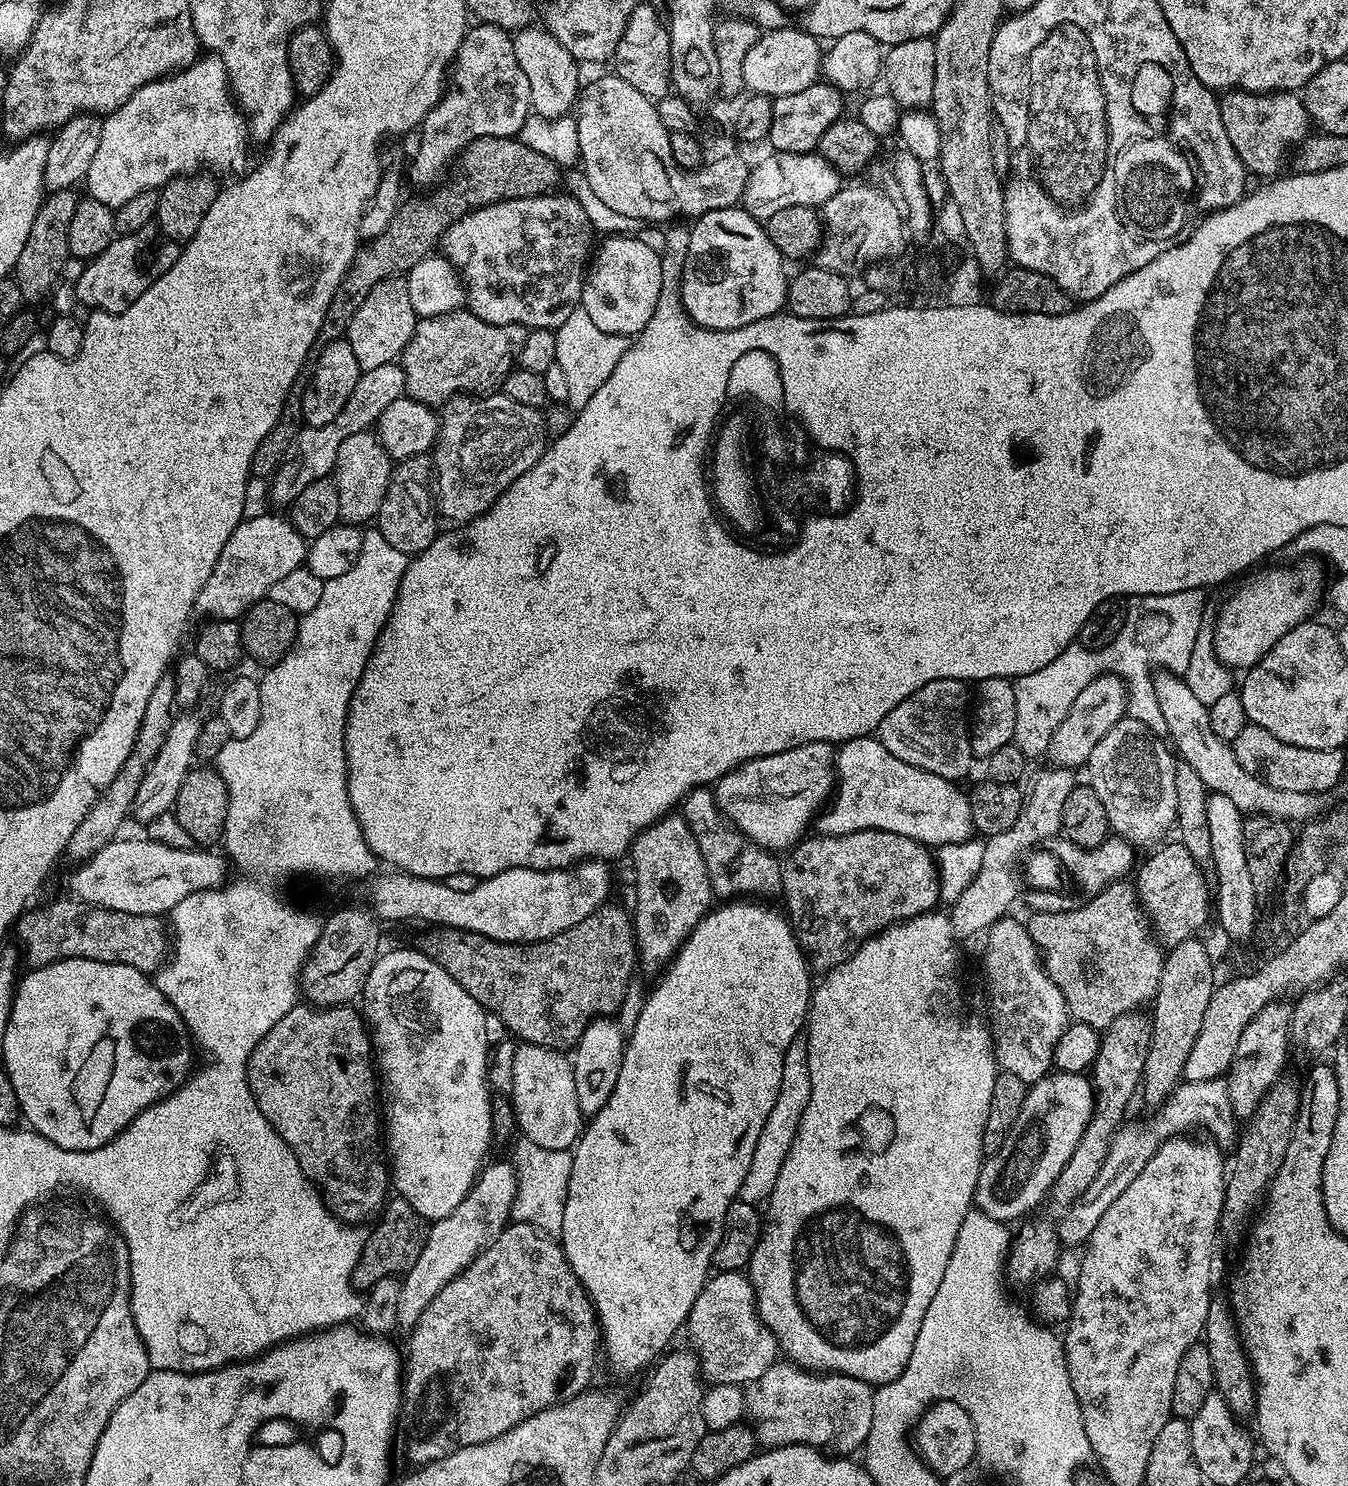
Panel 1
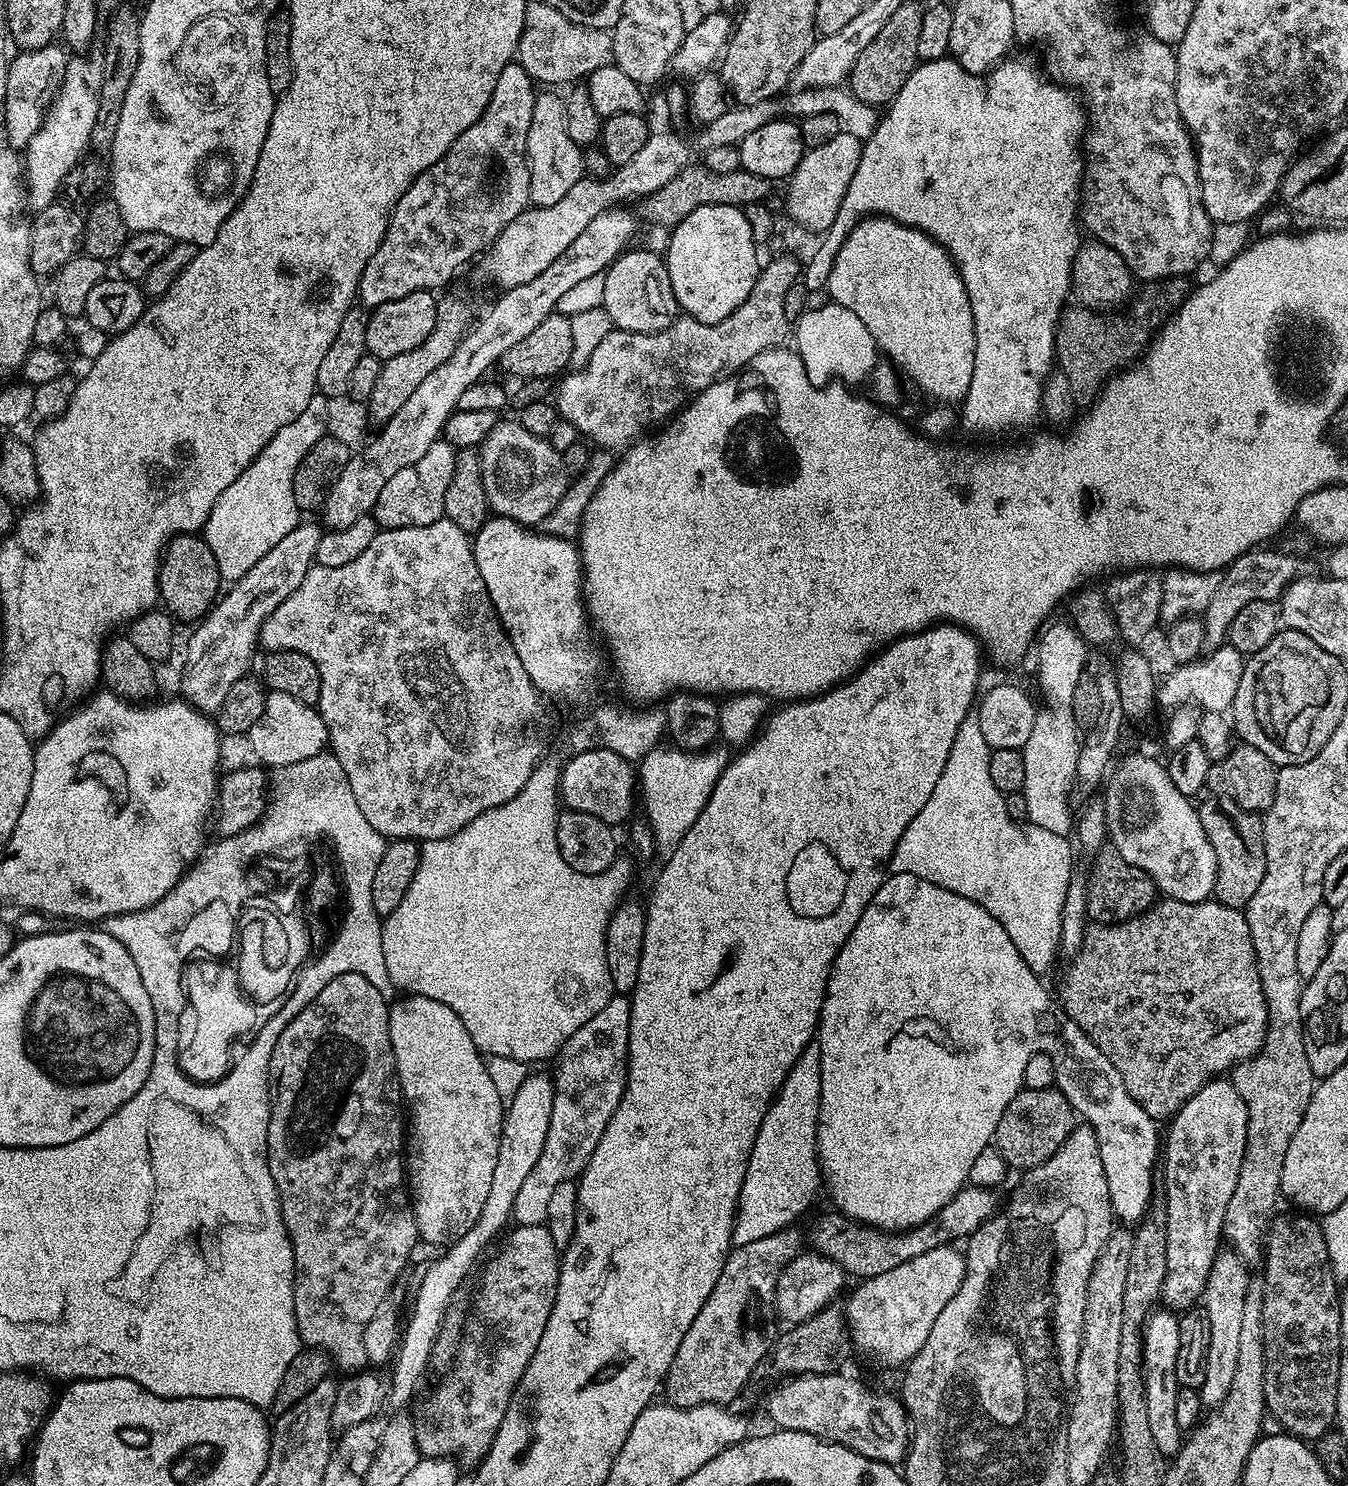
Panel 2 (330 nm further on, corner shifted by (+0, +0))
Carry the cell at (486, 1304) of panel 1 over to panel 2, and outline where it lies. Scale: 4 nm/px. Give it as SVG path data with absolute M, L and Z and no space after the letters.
M521 1224L513 1227L513 1232L507 1233L508 1241L504 1244L504 1249L489 1262L484 1268L484 1273L480 1276L480 1289L476 1292L476 1305L472 1308L472 1317L467 1317L466 1323L462 1328L462 1343L458 1351L454 1366L443 1373L440 1385L425 1398L420 1404L420 1409L414 1412L414 1421L416 1428L416 1446L419 1455L424 1458L451 1458L461 1465L472 1464L479 1465L485 1454L490 1450L494 1438L498 1434L498 1426L502 1426L502 1418L506 1414L506 1406L510 1402L512 1392L518 1386L522 1374L526 1374L526 1366L530 1366L530 1358L534 1358L534 1350L538 1350L538 1342L542 1339L542 1330L546 1330L546 1322L550 1322L550 1310L554 1310L554 1298L556 1297L556 1283L560 1277L560 1261L562 1252L556 1248L553 1239L544 1224L535 1224L526 1226Z

